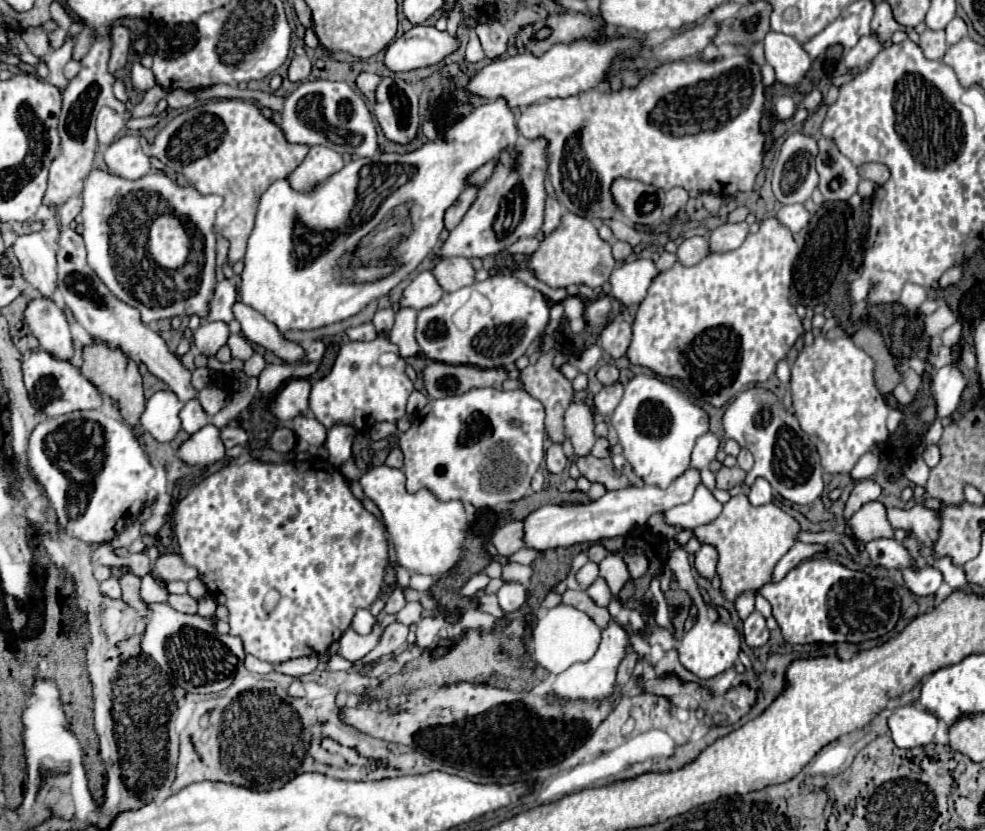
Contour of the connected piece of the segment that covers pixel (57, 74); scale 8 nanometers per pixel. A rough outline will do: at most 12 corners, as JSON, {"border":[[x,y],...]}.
{"border":[[66,34],[58,50],[46,54],[50,84],[66,84],[64,66],[72,58],[74,40]]}

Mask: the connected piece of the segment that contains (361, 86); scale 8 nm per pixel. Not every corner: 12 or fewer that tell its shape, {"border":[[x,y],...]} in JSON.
{"border":[[362,72],[356,78],[356,88],[374,104],[380,76]]}

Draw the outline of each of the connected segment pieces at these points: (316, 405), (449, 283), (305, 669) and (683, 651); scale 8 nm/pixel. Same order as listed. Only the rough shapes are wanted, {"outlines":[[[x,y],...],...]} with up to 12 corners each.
{"outlines":[[[384,336],[346,342],[308,408],[358,434],[396,424],[414,390]],[[466,258],[436,262],[432,274],[444,292],[476,282]],[[318,656],[296,658],[274,670],[300,678],[318,668]],[[700,614],[678,646],[700,680],[732,668],[740,652],[734,626]]]}

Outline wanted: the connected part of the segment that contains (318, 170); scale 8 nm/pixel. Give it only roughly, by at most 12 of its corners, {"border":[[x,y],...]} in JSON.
{"border":[[312,146],[288,182],[310,192],[342,168],[326,146]]}

